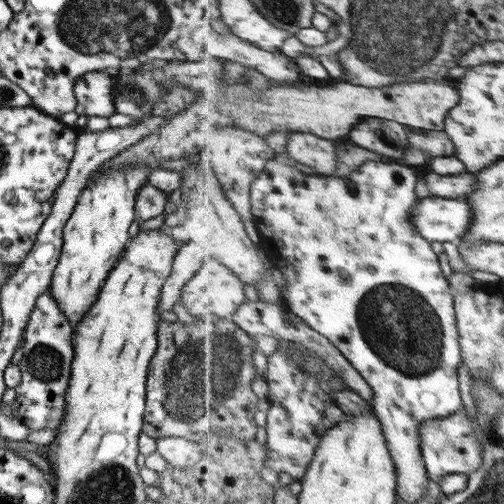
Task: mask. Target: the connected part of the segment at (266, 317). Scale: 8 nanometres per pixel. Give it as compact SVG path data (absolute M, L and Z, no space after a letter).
M249 301L244 303L232 317L238 326L250 335L268 335L279 341L293 341L308 347L322 355L346 380L349 388L358 391L362 398L375 400L374 387L364 378L364 375L354 366L354 363L327 337L314 330L301 316L298 316L287 303L274 304L266 301Z

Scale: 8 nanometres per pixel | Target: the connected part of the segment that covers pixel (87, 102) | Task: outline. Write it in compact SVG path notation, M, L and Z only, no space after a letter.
M108 70L98 71L88 73L85 76L80 77L74 83L74 98L76 98L77 103L74 108L74 112L78 116L102 116L110 117L112 114L117 113L114 106L115 93L118 90L114 90L114 85L116 84L116 79L110 76Z

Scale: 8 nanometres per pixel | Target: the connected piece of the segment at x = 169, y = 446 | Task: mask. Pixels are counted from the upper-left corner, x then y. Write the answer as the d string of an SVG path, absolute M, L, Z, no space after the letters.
M167 436L156 439L157 450L171 466L185 468L192 467L203 458L203 450L198 441L191 441L182 437Z

